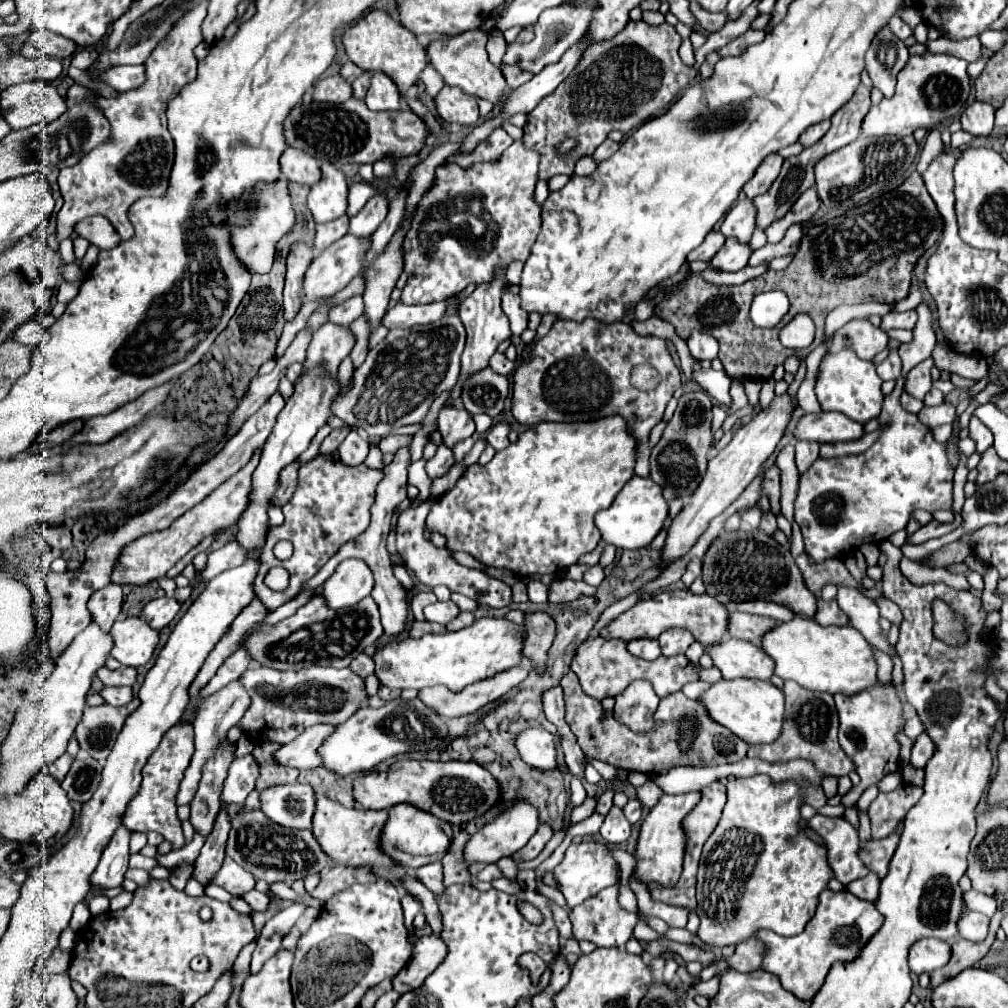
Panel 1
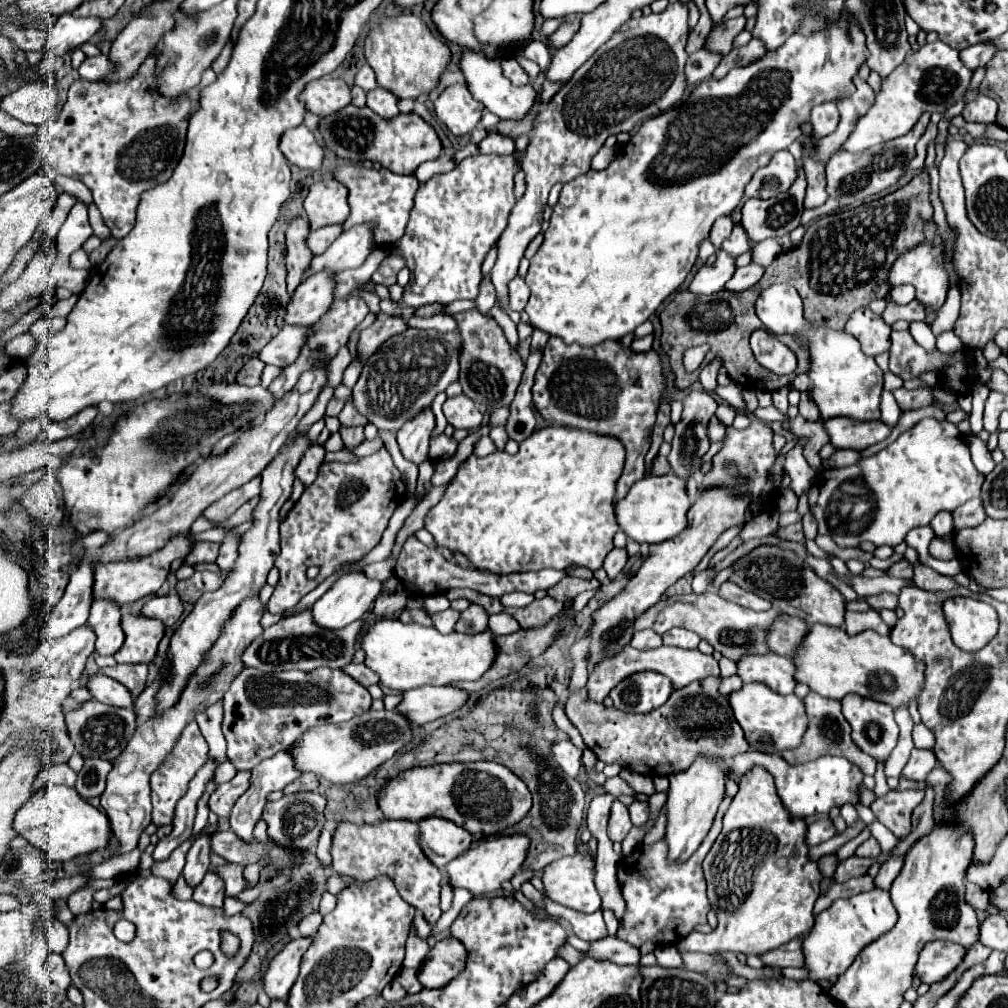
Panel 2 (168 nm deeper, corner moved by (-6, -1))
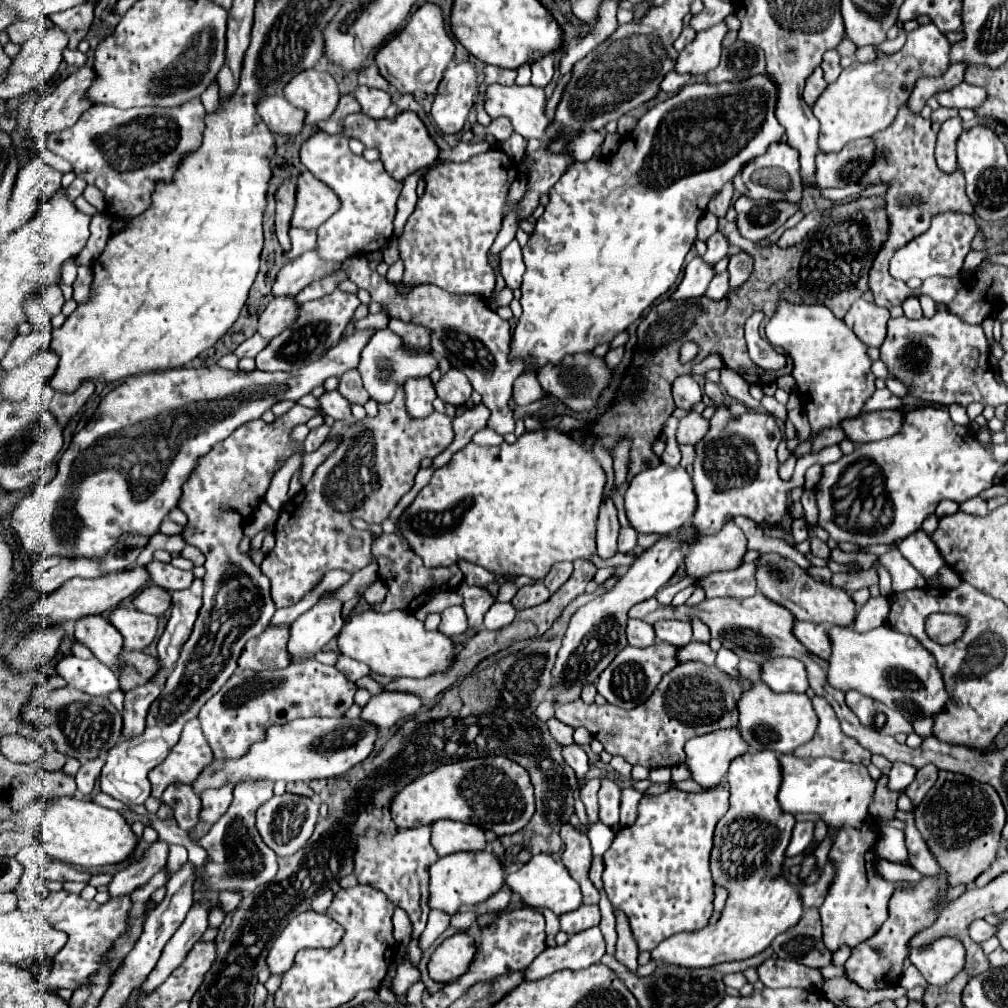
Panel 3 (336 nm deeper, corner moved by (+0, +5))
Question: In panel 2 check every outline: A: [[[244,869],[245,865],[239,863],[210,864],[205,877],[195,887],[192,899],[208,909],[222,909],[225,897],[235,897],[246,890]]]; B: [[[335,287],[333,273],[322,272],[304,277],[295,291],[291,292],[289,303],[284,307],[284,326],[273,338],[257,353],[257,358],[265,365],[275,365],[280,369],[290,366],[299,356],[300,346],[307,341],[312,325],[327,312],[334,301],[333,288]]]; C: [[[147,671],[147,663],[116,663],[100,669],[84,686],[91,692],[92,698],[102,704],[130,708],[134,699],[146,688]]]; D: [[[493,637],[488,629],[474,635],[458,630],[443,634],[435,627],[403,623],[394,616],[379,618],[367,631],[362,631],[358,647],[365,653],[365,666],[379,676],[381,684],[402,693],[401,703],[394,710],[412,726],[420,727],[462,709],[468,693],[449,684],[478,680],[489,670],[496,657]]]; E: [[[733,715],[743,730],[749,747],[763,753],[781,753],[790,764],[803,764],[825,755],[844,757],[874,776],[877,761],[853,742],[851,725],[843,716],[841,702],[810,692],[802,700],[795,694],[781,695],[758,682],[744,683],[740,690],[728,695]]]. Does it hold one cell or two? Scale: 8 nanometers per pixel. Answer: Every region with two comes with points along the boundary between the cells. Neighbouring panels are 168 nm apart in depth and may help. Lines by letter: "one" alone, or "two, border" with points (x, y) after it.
A: two, border (208, 871), (210, 870), (223, 884), (223, 893), (226, 896)
B: two, border (284, 325), (309, 325), (311, 327)
C: two, border (99, 671), (116, 679), (132, 695), (133, 699)
D: two, border (448, 685), (423, 685), (407, 689), (402, 693)
E: two, border (804, 700), (809, 724), (798, 746), (793, 749), (786, 749), (781, 753)

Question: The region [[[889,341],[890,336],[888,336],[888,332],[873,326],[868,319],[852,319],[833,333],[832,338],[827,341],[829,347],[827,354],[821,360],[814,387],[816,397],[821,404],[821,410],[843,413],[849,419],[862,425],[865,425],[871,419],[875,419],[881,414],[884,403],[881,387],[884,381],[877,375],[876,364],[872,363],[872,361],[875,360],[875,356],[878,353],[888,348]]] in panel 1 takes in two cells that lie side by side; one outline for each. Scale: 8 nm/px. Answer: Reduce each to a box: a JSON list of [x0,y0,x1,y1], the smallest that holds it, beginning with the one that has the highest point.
[[827,319,888,361],[814,349,884,425]]

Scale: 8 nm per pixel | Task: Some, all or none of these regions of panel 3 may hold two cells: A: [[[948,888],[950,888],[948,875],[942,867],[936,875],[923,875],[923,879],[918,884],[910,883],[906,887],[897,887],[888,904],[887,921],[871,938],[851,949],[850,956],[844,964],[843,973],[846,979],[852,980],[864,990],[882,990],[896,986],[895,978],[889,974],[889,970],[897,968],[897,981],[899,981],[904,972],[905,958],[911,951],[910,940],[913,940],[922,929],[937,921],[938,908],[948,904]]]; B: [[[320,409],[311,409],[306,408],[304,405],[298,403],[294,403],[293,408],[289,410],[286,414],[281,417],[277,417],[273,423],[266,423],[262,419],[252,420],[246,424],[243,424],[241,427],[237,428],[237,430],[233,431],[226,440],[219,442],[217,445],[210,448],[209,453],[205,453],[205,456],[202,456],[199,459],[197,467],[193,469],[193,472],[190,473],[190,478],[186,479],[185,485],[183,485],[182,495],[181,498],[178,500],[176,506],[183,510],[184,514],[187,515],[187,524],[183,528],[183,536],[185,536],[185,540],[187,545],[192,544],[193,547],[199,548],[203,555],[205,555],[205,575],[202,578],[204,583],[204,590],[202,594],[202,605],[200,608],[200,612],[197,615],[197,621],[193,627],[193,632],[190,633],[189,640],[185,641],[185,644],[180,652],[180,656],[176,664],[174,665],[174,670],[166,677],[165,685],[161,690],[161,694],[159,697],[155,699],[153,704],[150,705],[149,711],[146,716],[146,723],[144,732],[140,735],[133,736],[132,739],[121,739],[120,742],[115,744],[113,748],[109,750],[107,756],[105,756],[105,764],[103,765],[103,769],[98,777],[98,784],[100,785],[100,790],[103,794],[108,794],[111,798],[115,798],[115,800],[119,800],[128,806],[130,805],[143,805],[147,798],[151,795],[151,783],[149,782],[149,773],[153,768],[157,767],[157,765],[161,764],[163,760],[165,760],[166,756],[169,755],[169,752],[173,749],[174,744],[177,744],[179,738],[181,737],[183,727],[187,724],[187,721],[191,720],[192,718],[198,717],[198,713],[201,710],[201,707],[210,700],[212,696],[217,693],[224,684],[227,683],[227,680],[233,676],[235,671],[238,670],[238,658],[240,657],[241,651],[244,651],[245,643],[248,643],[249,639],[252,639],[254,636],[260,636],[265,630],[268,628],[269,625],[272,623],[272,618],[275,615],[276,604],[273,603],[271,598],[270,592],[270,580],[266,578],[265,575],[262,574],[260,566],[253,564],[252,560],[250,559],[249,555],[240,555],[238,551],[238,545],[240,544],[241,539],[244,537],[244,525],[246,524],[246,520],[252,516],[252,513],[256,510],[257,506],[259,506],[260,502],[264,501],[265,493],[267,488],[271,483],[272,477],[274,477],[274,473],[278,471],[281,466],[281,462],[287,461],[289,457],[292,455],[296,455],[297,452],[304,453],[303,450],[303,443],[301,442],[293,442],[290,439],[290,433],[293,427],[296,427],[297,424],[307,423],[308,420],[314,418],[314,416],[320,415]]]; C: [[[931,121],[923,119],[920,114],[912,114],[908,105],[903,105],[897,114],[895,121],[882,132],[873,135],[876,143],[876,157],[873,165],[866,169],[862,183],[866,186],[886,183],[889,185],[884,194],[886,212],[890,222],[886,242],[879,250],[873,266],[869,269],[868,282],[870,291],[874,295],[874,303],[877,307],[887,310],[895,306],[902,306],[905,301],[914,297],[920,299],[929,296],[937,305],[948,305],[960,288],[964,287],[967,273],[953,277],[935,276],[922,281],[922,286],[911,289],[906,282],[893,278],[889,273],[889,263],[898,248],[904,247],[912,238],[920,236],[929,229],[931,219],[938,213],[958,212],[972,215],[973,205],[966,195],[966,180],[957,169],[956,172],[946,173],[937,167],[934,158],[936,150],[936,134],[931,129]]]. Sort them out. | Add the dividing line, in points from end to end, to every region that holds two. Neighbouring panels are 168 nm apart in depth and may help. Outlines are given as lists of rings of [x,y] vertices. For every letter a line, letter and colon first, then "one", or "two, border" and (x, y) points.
A: one
B: one
C: one

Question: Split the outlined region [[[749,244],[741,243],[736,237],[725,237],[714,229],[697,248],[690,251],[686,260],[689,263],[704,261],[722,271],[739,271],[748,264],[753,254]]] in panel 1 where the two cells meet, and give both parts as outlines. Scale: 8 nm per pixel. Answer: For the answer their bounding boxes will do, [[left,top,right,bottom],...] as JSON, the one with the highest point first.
[[686,228,725,264],[711,237,753,272]]

